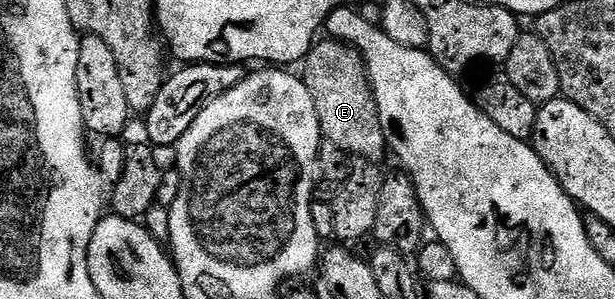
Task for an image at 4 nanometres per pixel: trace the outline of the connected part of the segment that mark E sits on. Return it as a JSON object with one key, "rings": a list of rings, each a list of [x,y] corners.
{"rings":[[[324,37],[308,50],[302,60],[303,67],[302,78],[306,89],[310,89],[310,97],[314,97],[321,136],[334,144],[337,152],[357,155],[360,161],[380,161],[376,159],[386,155],[388,138],[382,127],[364,58],[341,39]]]}

